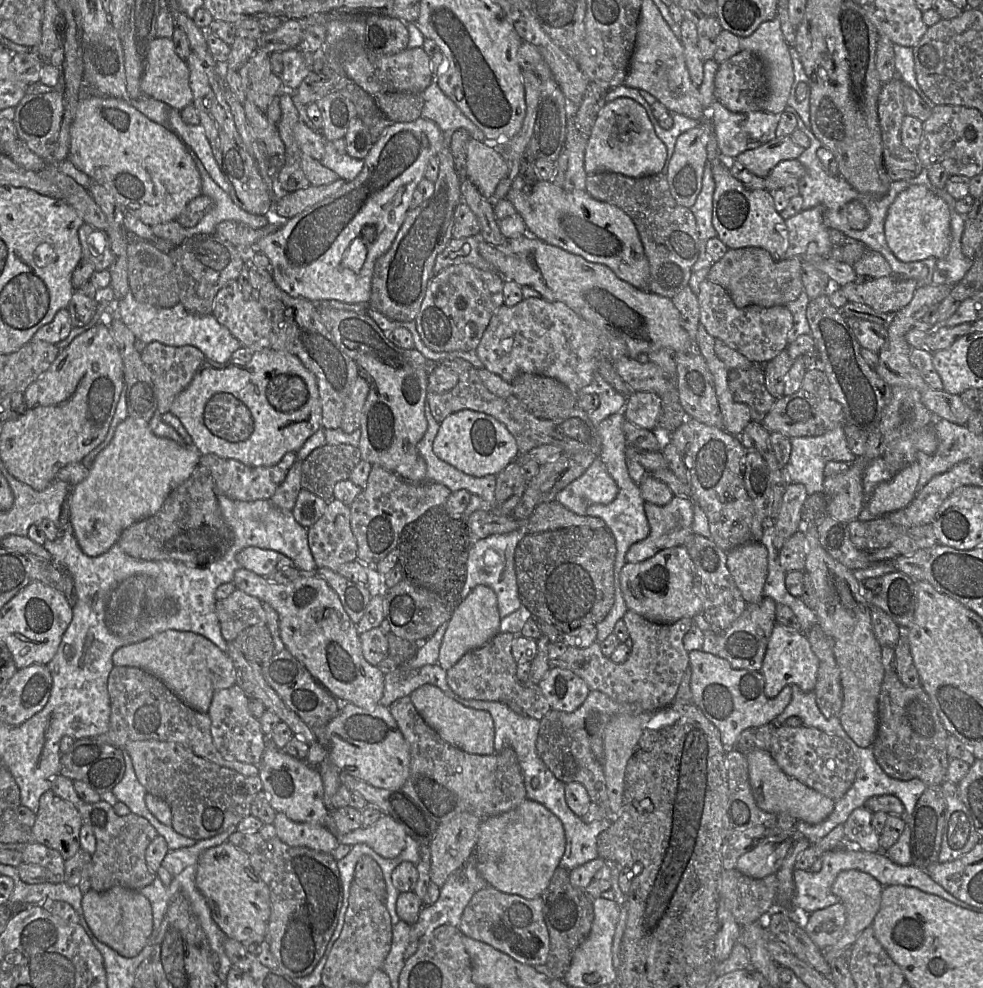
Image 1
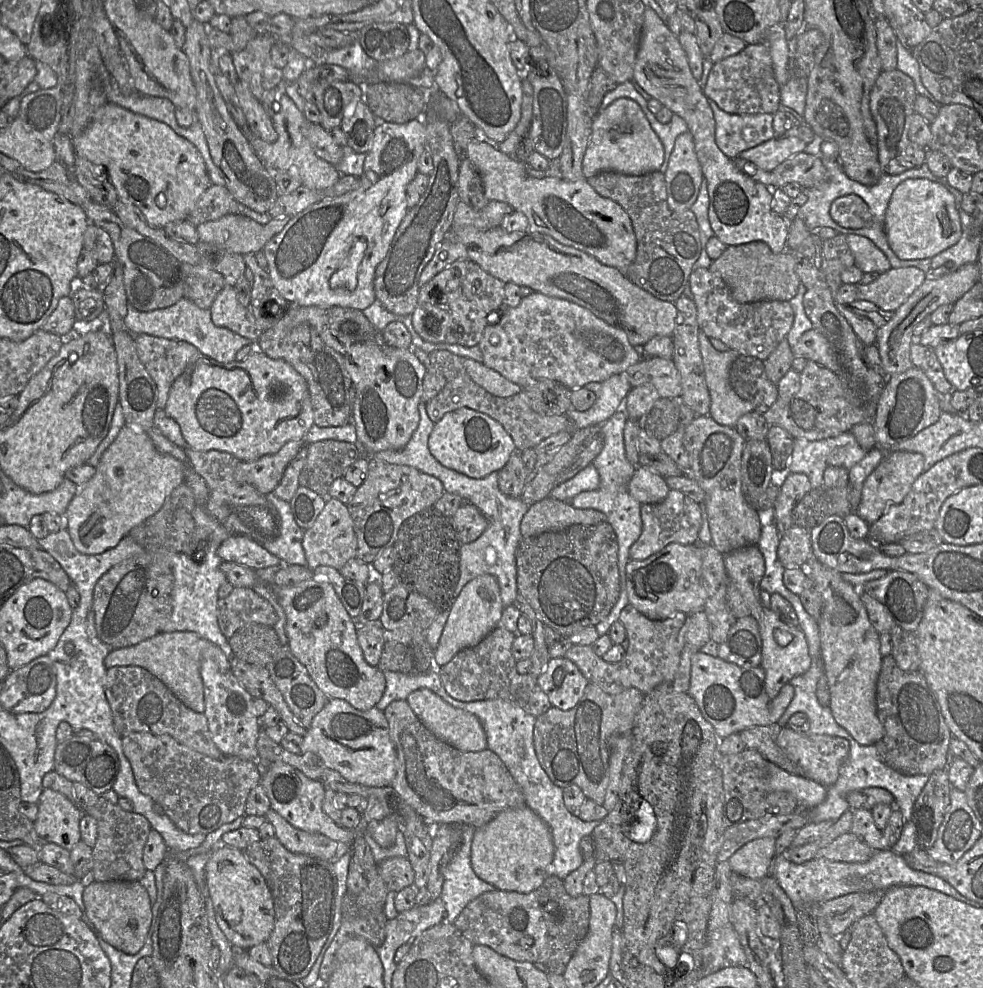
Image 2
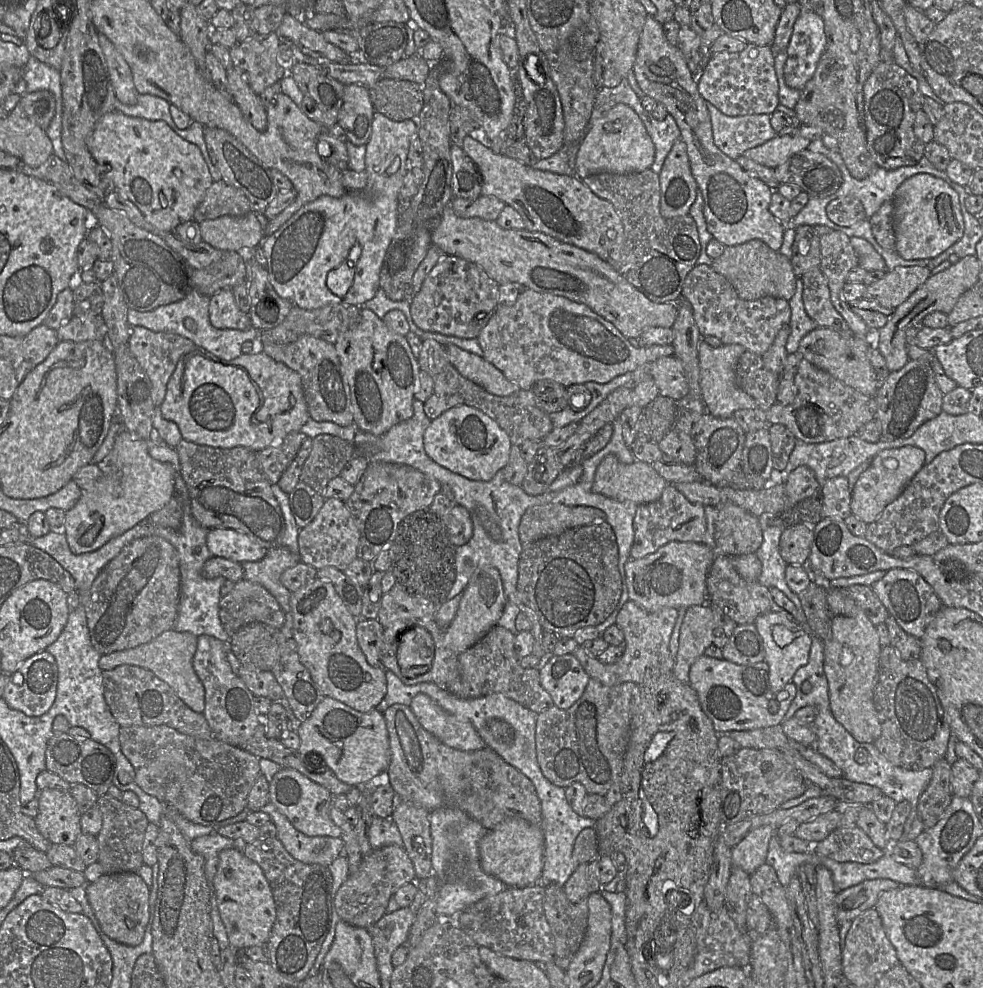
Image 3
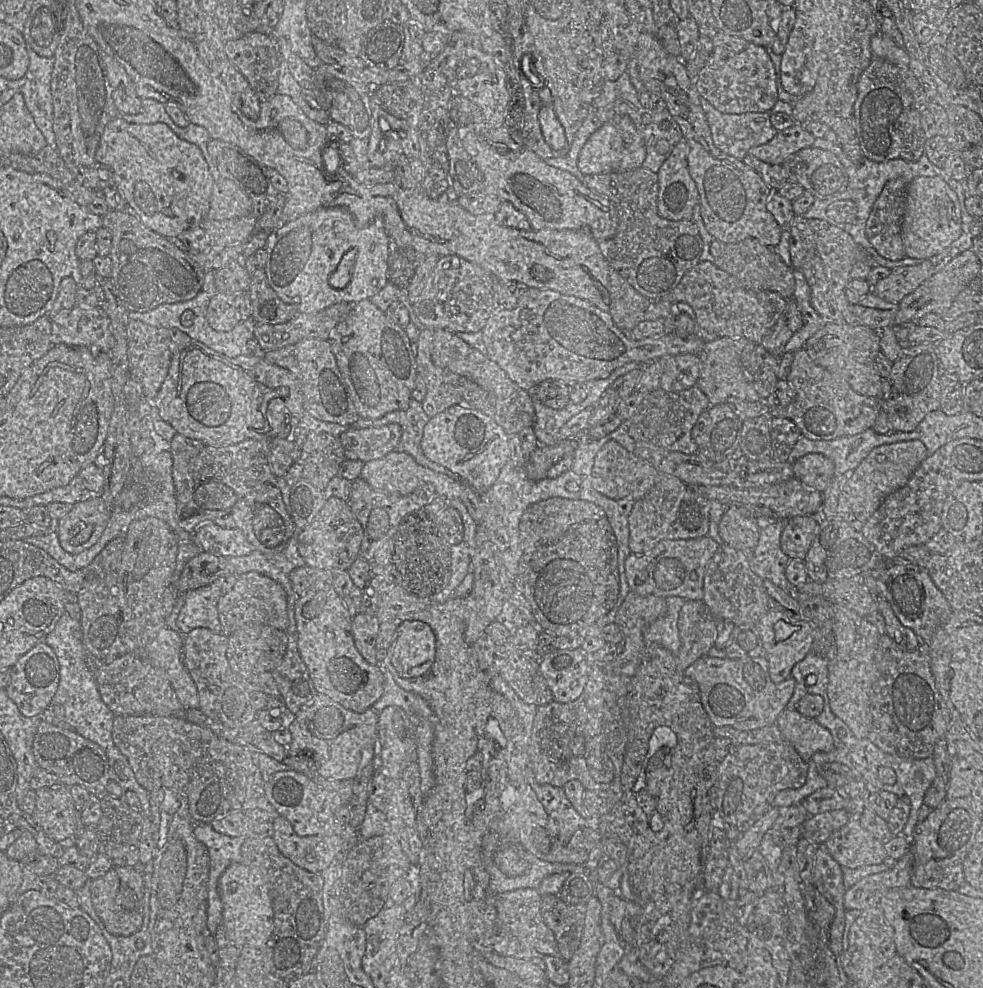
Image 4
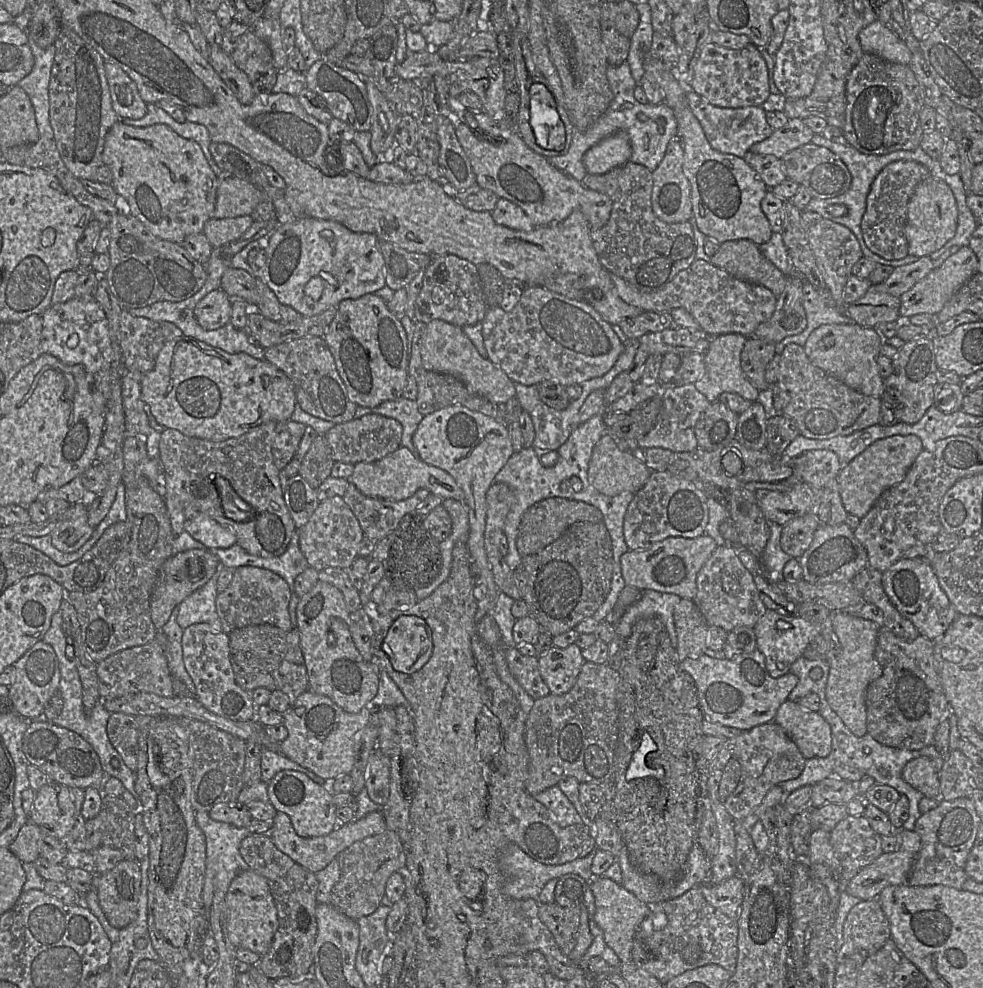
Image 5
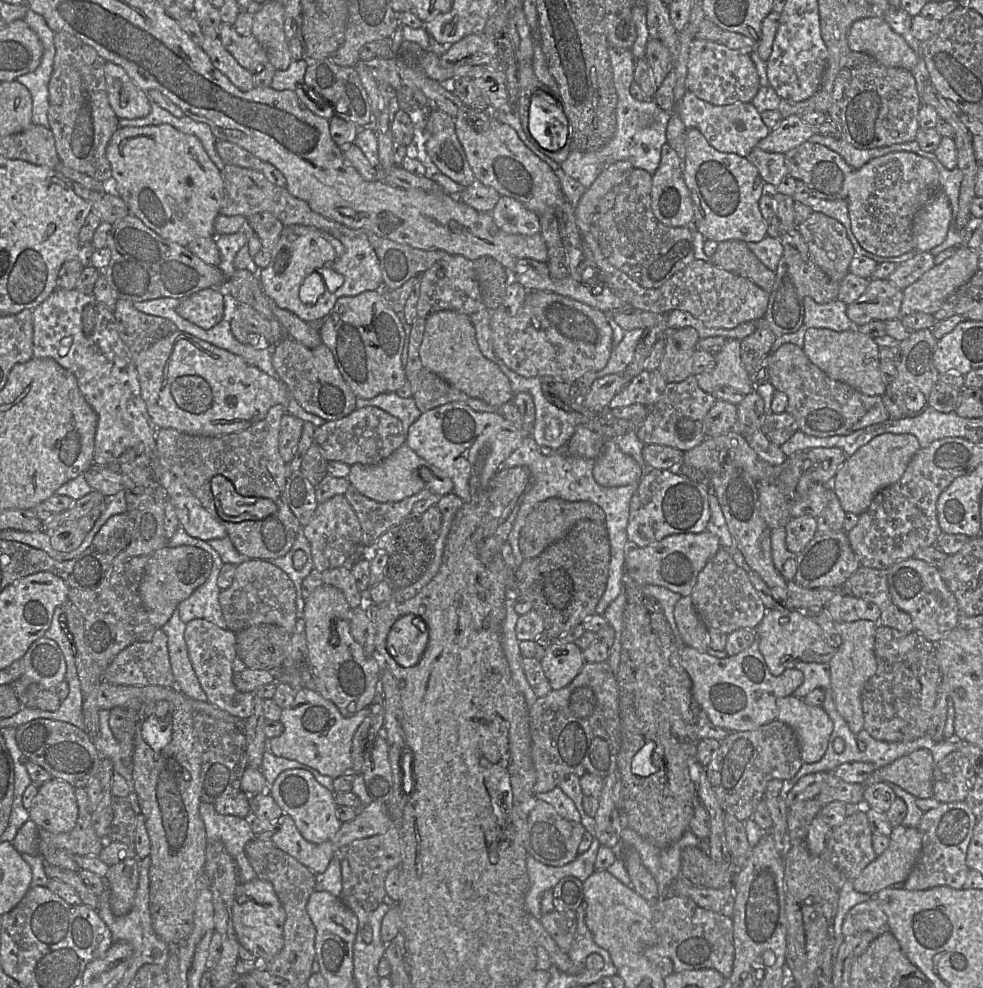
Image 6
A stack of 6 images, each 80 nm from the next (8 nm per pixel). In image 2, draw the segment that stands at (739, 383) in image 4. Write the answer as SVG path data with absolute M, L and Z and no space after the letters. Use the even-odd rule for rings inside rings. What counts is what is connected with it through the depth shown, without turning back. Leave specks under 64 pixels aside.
M700 330L698 341L711 398L709 415L720 425L735 427L741 416L754 410L753 405L741 399L730 384L730 369L740 354L732 349L724 352L714 349Z

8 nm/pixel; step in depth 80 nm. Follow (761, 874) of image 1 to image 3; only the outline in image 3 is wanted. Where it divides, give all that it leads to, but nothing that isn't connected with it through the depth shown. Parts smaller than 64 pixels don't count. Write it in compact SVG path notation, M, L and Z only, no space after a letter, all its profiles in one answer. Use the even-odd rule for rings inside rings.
M762 826L750 832L732 849L732 866L753 874L766 863L769 843L777 834L777 827Z

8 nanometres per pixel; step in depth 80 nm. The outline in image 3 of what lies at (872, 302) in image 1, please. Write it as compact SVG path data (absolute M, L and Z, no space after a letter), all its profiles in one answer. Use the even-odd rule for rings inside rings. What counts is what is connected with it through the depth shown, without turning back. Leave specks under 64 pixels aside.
M898 266L867 286L864 298L874 299L885 308L896 309L930 276L928 267Z

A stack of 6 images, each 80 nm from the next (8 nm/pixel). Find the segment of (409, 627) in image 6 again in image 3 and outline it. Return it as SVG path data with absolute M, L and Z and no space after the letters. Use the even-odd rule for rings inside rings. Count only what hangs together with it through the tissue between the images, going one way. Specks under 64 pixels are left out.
M422 627L402 632L397 649L397 662L407 677L416 677L428 671L433 660L432 635Z

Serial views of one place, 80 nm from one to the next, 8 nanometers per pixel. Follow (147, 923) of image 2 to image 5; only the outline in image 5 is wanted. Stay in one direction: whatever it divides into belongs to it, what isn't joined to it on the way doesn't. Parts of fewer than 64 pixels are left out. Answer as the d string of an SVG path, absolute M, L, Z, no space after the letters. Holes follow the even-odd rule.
M123 860L112 870L94 875L99 905L108 922L117 929L137 918L141 888L141 870L136 860Z

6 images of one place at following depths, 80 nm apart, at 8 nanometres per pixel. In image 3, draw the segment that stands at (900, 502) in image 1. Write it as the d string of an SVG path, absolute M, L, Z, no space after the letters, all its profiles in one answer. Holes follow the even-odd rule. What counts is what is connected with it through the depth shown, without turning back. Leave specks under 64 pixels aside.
M915 446L884 449L873 457L851 490L851 514L869 525L897 499L913 477L925 465L925 452Z

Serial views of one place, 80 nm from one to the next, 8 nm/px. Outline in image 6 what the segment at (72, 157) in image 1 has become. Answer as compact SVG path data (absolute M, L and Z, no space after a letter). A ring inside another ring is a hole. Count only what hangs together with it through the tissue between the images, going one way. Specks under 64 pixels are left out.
M170 124L119 127L107 145L106 157L117 183L117 193L130 214L139 218L160 237L185 247L196 238L215 237L214 220L220 214L223 204L224 183L221 171L196 136L180 132Z

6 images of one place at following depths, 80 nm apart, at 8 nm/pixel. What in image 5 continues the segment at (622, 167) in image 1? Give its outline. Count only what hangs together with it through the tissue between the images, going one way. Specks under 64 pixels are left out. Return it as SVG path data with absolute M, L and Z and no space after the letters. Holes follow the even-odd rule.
M624 132L610 135L588 149L583 163L588 174L604 174L623 166L630 160L632 148Z

